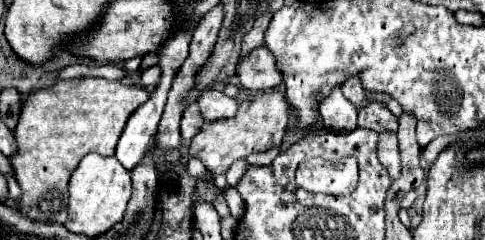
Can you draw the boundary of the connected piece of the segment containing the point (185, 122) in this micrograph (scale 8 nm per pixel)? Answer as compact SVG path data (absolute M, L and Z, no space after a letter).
M196 103L188 105L186 111L184 111L184 115L182 115L182 121L180 121L180 133L182 133L182 139L192 139L192 137L200 131L202 123L204 123L204 119L202 119L202 115L200 115Z

